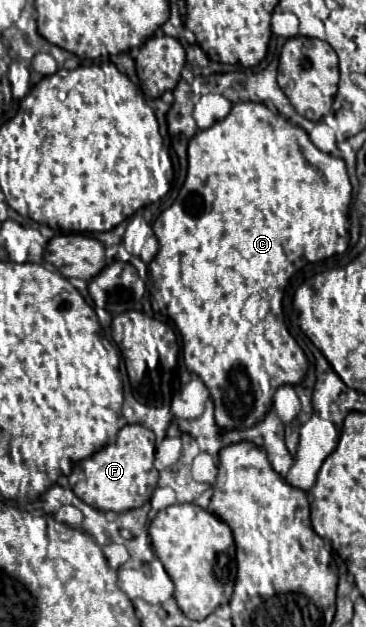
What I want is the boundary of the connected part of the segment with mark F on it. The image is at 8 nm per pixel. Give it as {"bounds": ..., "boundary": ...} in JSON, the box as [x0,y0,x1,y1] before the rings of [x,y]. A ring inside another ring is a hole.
{"bounds":[69,424,159,512],"boundary":[[[127,424],[117,434],[117,444],[105,446],[101,452],[85,458],[83,464],[73,468],[69,482],[73,492],[89,506],[101,512],[125,512],[131,508],[141,508],[149,502],[151,492],[157,488],[159,472],[153,466],[155,460],[155,434],[139,424]],[[73,474],[77,474],[77,482],[73,484]]]}

